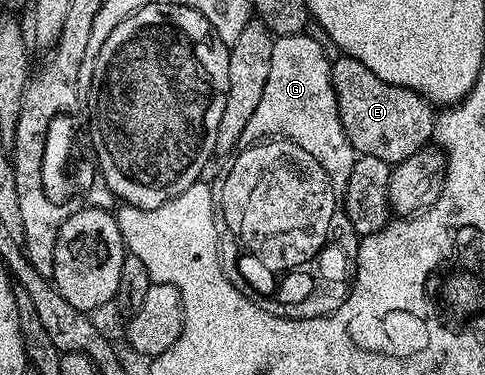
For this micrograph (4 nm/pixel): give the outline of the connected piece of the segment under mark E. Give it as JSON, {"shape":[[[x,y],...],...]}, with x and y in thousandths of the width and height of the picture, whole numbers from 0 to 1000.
{"shape":[[[701,144],[697,155],[682,157],[682,213],[711,365],[720,365],[740,413],[786,419],[786,429],[812,440],[852,419],[852,408],[891,379],[899,299],[882,267],[841,232],[786,216],[777,195],[753,184],[724,147]]]}

